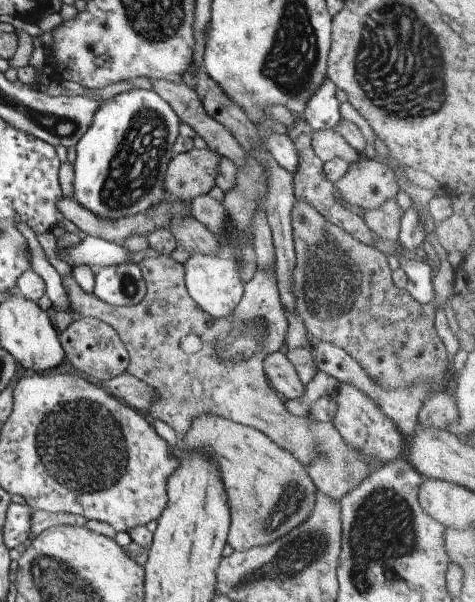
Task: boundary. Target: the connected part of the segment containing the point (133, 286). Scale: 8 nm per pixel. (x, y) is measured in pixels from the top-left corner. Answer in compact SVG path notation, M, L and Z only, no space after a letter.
M138 264L105 266L94 275L92 293L110 307L134 306L145 293L145 282Z

